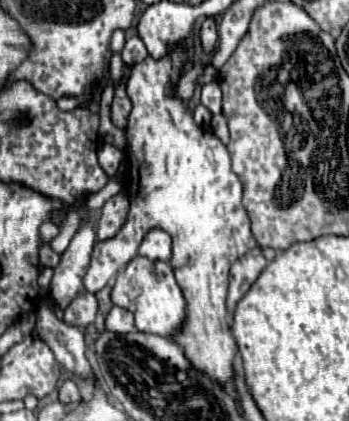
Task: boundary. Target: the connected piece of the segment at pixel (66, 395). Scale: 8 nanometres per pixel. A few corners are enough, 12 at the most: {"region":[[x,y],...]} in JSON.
{"region":[[66,380],[60,388],[60,402],[80,400],[76,384]]}

